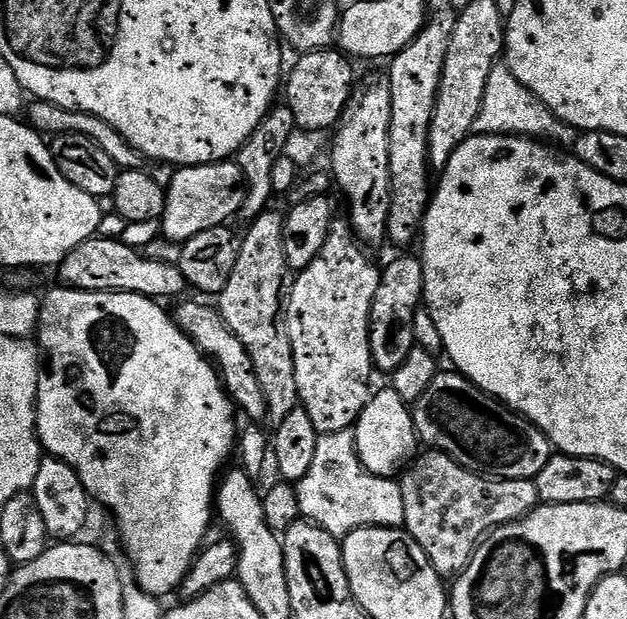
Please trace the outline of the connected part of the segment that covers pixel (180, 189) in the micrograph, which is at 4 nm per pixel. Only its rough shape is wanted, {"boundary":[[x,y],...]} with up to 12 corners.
{"boundary":[[238,162],[181,167],[161,231],[182,245],[247,200]]}

